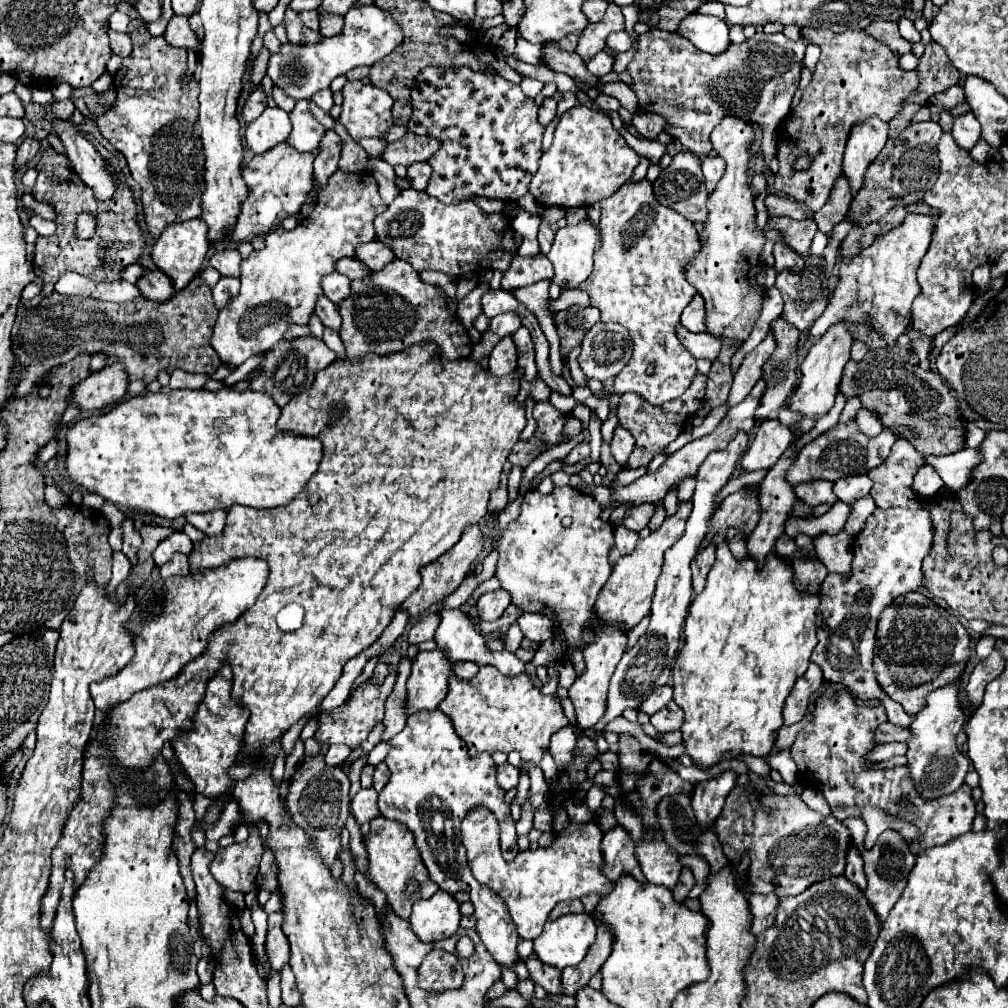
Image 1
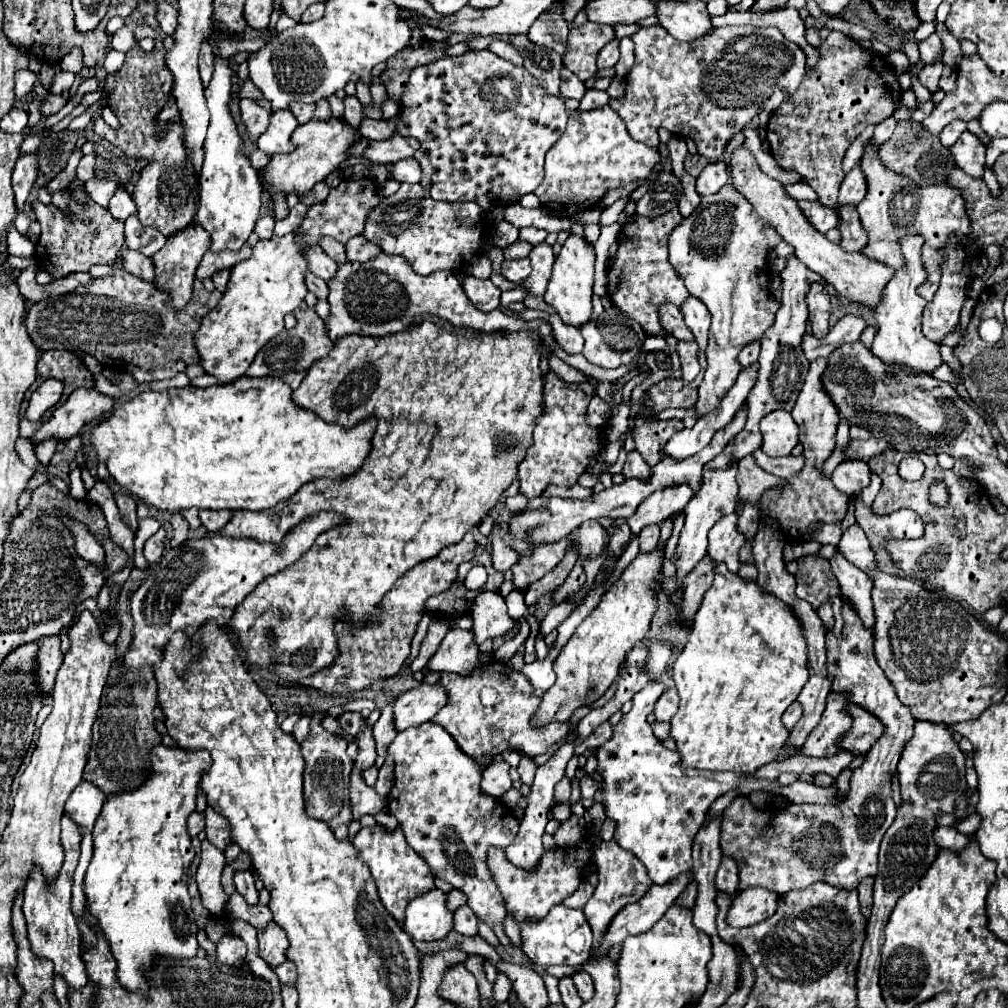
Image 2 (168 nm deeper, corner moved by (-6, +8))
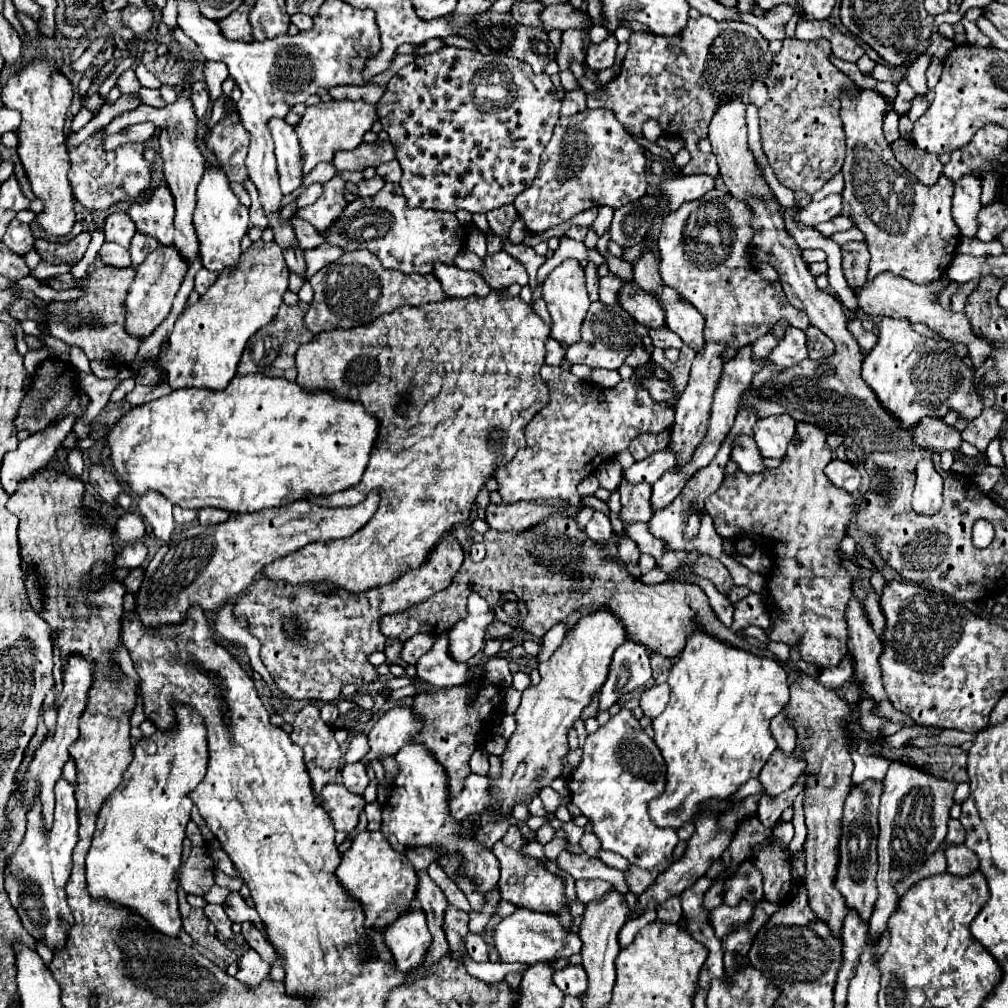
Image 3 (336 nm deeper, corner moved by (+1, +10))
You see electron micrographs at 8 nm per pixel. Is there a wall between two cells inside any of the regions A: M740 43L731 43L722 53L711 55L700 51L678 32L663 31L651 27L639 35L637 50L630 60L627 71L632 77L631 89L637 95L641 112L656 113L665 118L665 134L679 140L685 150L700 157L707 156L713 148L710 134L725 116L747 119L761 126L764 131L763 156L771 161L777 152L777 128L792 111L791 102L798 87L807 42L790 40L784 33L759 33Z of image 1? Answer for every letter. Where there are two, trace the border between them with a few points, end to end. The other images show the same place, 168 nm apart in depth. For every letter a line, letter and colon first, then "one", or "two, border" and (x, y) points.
A: one

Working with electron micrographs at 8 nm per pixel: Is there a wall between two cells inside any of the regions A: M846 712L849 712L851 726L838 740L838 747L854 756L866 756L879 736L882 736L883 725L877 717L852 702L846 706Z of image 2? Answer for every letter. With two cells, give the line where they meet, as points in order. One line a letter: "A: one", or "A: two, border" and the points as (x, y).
A: one

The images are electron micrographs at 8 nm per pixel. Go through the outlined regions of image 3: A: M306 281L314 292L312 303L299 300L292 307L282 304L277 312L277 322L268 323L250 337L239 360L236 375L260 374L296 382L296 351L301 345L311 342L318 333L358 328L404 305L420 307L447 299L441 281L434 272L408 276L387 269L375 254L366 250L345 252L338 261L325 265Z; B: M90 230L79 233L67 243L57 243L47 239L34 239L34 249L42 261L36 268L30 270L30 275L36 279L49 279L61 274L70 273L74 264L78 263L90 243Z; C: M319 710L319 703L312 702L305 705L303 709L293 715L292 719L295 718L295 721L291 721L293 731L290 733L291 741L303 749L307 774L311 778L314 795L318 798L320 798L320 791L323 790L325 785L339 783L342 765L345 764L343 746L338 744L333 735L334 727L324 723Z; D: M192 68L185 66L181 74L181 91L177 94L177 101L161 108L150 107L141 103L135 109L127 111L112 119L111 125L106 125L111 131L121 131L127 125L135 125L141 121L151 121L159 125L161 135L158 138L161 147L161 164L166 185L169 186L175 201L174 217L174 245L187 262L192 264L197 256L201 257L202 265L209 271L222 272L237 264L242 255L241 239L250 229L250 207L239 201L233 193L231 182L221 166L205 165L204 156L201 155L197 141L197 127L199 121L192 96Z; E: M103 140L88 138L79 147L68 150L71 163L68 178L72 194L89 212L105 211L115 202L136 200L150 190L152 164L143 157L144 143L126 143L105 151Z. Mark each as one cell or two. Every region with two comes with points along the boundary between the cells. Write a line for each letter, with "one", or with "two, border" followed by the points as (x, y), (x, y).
A: two, border (309, 304), (302, 321), (314, 335)
B: two, border (42, 261), (45, 260), (51, 264), (58, 264), (60, 262), (73, 264)
C: one
D: two, border (206, 166), (195, 190), (195, 205), (191, 218), (198, 240), (198, 255)
E: one

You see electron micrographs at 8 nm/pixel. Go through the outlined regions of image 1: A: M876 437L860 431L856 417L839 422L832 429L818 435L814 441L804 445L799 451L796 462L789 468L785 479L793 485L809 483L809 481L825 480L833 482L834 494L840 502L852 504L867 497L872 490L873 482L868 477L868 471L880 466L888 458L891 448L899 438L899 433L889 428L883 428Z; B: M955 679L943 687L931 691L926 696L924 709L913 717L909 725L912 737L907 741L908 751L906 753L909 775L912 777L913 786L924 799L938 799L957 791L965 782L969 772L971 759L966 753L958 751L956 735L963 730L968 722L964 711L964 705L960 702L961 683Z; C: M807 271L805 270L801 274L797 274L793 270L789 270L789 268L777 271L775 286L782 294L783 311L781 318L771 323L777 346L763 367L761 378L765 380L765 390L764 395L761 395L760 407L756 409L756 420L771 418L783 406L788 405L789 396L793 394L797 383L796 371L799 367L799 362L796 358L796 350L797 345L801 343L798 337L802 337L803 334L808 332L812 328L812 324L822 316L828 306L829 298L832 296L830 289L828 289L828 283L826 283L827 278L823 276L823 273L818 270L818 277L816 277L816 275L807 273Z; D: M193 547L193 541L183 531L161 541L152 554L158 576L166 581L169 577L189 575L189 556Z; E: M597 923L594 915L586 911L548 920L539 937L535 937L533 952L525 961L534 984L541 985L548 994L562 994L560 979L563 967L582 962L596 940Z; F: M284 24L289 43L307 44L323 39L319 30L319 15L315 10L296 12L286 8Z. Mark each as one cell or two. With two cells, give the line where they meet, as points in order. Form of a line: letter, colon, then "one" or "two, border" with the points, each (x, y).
A: two, border (866, 474), (843, 476), (833, 482)
B: one
C: two, border (780, 318), (790, 322), (803, 333)
D: two, border (188, 556), (183, 553), (175, 553), (157, 569)
E: two, border (534, 952), (541, 961), (554, 965), (560, 970)
F: two, border (297, 12), (296, 14), (302, 23), (318, 30)

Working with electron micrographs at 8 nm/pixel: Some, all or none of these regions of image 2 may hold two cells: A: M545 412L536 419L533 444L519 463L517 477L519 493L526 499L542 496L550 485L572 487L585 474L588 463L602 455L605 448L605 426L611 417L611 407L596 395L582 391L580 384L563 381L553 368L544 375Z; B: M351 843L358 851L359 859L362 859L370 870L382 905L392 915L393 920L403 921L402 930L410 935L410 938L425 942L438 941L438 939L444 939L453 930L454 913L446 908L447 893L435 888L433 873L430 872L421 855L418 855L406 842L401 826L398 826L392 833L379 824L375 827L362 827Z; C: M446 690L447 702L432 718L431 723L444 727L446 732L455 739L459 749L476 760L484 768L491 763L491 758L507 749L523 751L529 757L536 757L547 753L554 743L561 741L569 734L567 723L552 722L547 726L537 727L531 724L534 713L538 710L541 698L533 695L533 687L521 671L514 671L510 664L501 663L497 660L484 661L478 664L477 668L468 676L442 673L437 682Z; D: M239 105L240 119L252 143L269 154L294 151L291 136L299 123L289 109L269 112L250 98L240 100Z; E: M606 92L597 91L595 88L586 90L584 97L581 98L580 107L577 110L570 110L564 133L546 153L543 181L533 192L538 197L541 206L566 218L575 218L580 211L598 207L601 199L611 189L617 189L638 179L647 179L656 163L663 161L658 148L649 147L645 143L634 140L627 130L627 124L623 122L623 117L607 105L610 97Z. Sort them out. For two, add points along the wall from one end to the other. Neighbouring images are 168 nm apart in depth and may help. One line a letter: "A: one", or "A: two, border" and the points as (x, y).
A: two, border (592, 396), (587, 406), (585, 418), (592, 425), (604, 426)
B: two, border (435, 888), (431, 888), (424, 894), (414, 898), (405, 907), (403, 920)
C: one
D: two, border (271, 112), (267, 127), (257, 138), (257, 143)
E: two, border (606, 103), (604, 106), (590, 110), (577, 110)

